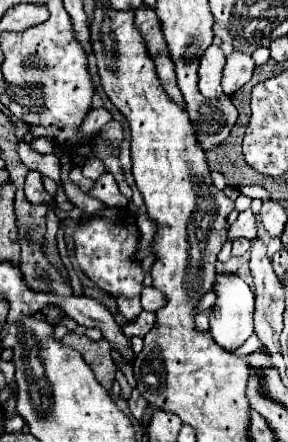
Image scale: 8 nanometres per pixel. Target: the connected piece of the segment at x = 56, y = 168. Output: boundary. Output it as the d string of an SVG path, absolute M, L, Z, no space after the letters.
M19 142L19 158L29 170L35 170L43 176L49 176L55 182L61 180L61 162L59 162L57 154L43 156L43 154L37 154L35 150L31 150L27 142Z

